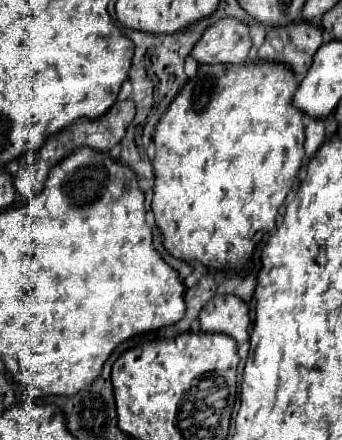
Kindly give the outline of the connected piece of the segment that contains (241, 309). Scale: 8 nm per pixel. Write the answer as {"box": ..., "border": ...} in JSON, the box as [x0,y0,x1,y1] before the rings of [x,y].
{"box":[199,295,249,343],"border":[[[235,295],[213,297],[199,315],[201,333],[223,333],[237,343],[249,341],[249,309],[245,301]]]}

